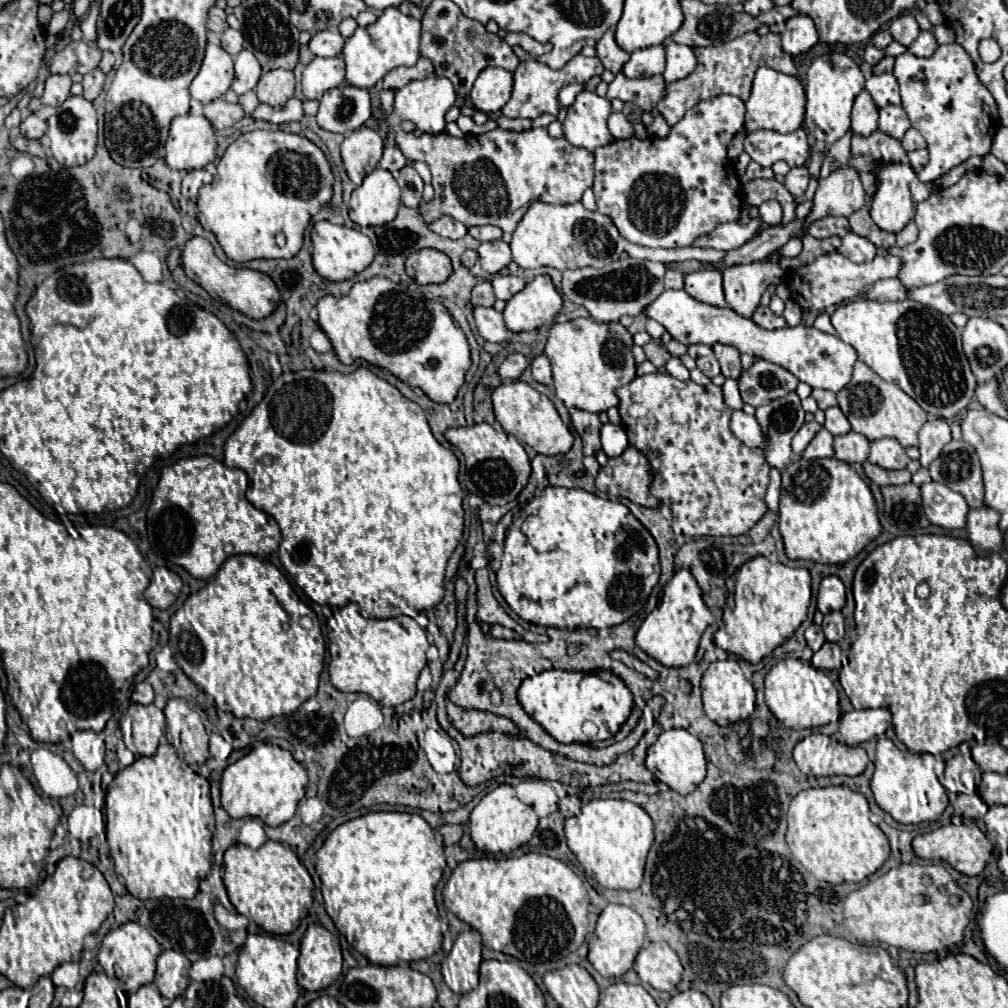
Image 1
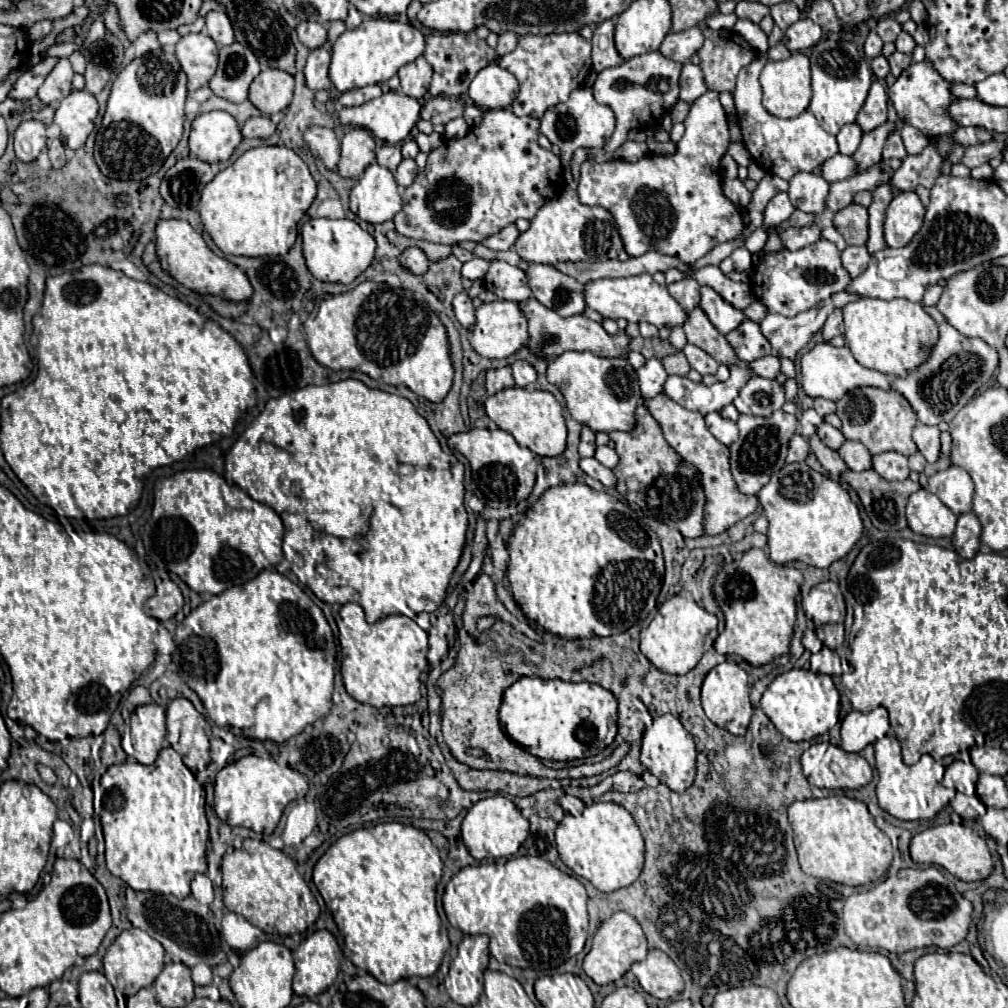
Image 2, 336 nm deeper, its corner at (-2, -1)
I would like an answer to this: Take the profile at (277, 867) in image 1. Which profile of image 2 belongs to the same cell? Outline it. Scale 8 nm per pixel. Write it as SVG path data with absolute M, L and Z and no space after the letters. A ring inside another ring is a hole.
M246 839L244 849L232 849L222 857L222 889L226 909L246 917L246 921L250 921L254 927L266 933L278 933L280 937L304 933L318 919L320 913L316 897L312 895L306 881L300 877L296 863L286 853L272 849L268 843L258 839Z

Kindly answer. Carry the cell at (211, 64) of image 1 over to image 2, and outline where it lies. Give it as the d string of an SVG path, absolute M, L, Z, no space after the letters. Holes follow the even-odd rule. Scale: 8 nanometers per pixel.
M188 33L180 37L174 51L176 59L182 65L182 71L188 77L188 89L196 91L208 85L210 77L218 67L218 47L204 33Z

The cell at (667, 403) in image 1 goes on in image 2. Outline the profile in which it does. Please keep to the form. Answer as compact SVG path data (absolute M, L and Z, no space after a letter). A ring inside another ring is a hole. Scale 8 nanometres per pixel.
M664 393L656 395L650 401L644 401L654 419L660 423L666 441L672 445L672 449L684 459L696 465L696 469L702 473L704 493L706 493L706 507L704 507L704 529L708 535L720 535L740 519L748 517L756 511L758 499L746 497L738 493L734 479L730 475L730 451L726 445L722 445L704 425L704 417L700 413L690 413L688 409L682 409L680 405L674 405Z

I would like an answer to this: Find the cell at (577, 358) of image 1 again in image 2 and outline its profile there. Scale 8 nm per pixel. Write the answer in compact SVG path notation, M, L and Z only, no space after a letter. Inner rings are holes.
M566 351L560 357L548 361L546 377L552 385L560 389L566 399L570 415L590 427L594 433L612 433L612 431L632 431L636 425L634 411L638 407L640 387L638 375L626 359L604 359L592 353Z

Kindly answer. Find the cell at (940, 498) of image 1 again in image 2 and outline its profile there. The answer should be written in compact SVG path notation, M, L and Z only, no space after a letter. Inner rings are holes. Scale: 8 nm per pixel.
M920 489L910 495L906 505L908 527L924 537L950 537L956 527L956 515L942 505L934 493Z

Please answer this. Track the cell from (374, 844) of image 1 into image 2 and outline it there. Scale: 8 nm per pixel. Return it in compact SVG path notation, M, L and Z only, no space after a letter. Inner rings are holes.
M380 823L342 835L316 863L314 885L332 913L342 937L346 957L382 983L410 977L432 977L444 957L441 920L436 911L436 885L442 877L442 859L428 835L412 825Z

